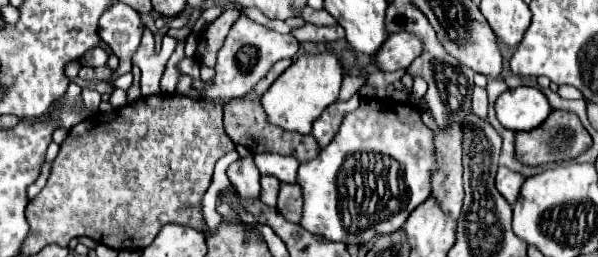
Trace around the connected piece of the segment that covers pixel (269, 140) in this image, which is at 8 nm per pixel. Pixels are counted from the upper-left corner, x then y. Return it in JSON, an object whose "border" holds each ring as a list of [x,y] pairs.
{"border":[[[279,60],[269,74],[245,96],[245,98],[237,98],[231,104],[227,104],[225,110],[225,132],[227,136],[235,142],[235,144],[243,144],[247,146],[251,152],[273,152],[273,154],[283,154],[283,156],[295,156],[299,162],[307,162],[311,158],[315,158],[319,154],[319,146],[315,142],[315,138],[311,134],[297,134],[297,132],[287,132],[287,130],[279,130],[279,126],[273,126],[267,122],[267,114],[259,102],[259,98],[269,90],[269,86],[279,78],[279,74],[291,64],[293,60]]]}

